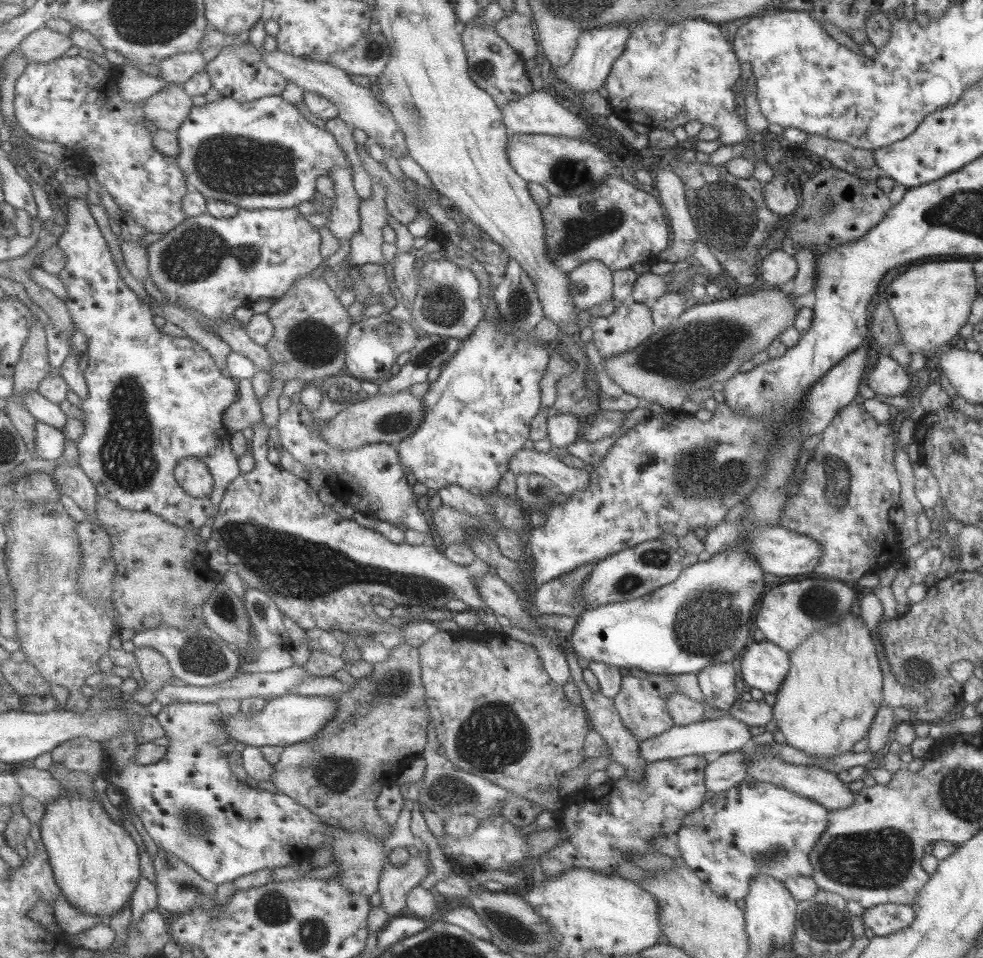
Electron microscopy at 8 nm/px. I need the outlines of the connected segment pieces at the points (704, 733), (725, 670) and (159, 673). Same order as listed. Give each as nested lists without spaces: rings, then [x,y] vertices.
[[[725,713],[717,719],[703,719],[686,725],[673,725],[657,736],[638,741],[639,754],[645,762],[674,759],[690,754],[704,755],[707,758],[741,750],[750,743],[749,726]]]
[[[719,662],[697,672],[698,687],[707,706],[727,712],[740,697],[740,692],[735,691],[735,670],[731,666],[730,662]]]
[[[136,648],[134,654],[138,660],[145,684],[130,700],[148,705],[158,698],[159,692],[173,680],[174,670],[169,660],[155,648]]]

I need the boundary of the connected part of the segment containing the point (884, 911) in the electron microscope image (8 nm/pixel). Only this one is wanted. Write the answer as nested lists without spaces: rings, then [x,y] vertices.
[[[883,903],[865,909],[865,912],[860,917],[864,929],[872,931],[873,936],[878,938],[907,928],[913,922],[915,915],[913,915],[913,909],[911,909],[910,905]]]

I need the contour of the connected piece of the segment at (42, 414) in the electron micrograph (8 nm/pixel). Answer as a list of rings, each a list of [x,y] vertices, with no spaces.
[[[29,391],[21,395],[25,407],[29,412],[37,418],[38,421],[46,422],[50,426],[57,427],[61,430],[65,429],[67,422],[69,422],[68,415],[63,411],[59,403],[51,402],[50,399],[45,398],[38,391]]]

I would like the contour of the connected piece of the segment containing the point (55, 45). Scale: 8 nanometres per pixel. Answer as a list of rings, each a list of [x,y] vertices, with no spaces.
[[[43,27],[29,34],[20,44],[20,50],[29,61],[48,63],[64,57],[73,45],[73,40],[67,34]]]

